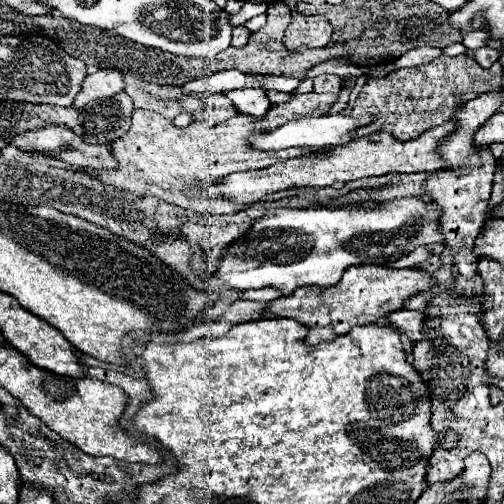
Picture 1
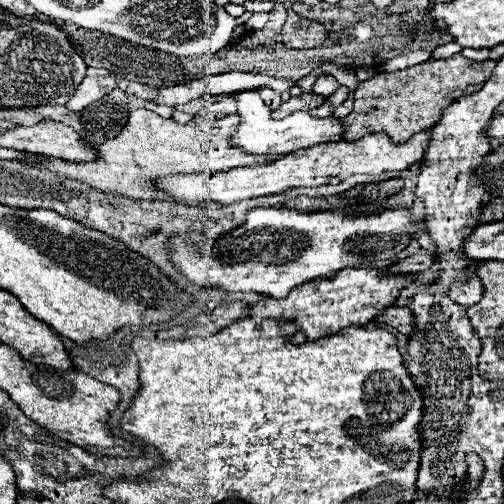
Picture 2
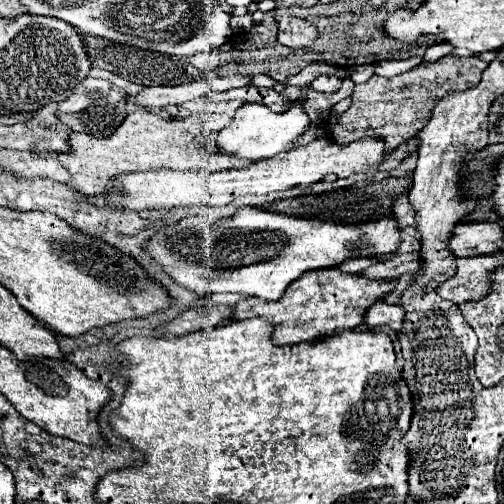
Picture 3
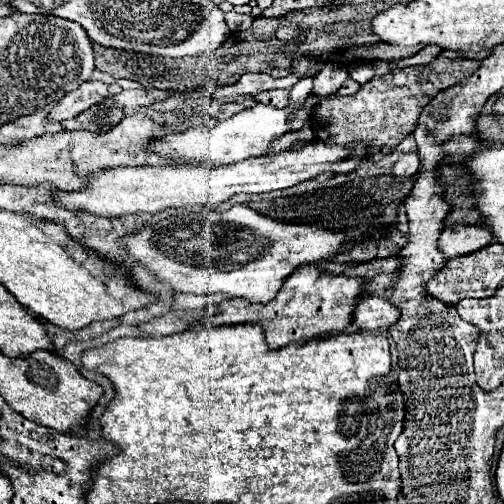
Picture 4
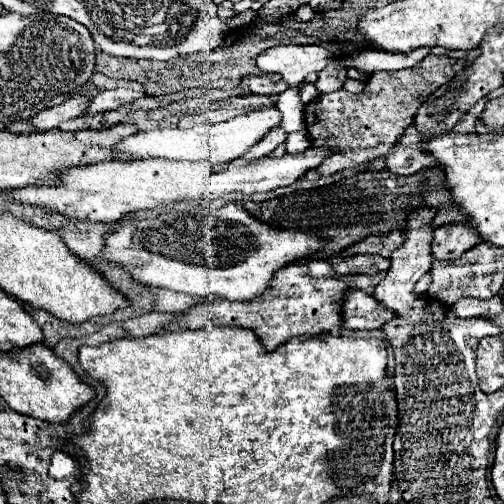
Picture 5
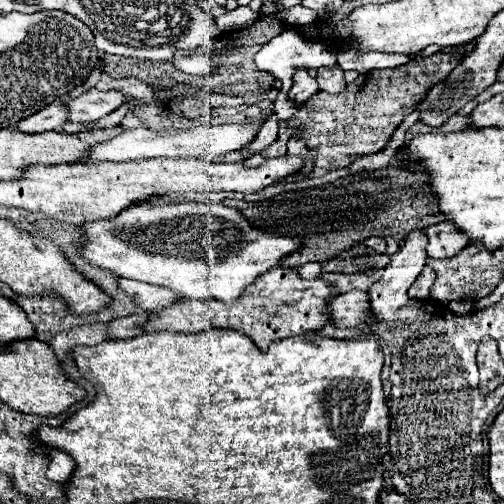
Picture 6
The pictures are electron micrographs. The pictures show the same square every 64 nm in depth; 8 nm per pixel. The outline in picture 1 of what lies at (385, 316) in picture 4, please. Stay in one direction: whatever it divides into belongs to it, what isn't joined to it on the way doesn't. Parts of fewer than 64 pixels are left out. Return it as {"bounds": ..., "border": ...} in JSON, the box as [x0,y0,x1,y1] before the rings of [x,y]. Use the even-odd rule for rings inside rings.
{"bounds":[386,308,424,342],"border":[[[402,308],[402,310],[390,312],[390,314],[386,316],[386,320],[388,320],[394,328],[402,330],[412,342],[416,342],[416,340],[422,338],[422,326],[424,326],[424,314],[422,314],[422,312]]]}

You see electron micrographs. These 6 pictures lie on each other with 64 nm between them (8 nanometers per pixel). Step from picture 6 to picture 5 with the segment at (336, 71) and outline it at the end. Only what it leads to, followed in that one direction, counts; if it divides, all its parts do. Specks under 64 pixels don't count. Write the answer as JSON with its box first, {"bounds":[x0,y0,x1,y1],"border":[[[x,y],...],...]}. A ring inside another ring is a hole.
{"bounds":[316,60,346,94],"border":[[[334,60],[324,70],[318,72],[316,88],[318,88],[320,94],[328,94],[328,92],[340,90],[344,86],[344,80],[346,80],[346,66],[342,62]]]}

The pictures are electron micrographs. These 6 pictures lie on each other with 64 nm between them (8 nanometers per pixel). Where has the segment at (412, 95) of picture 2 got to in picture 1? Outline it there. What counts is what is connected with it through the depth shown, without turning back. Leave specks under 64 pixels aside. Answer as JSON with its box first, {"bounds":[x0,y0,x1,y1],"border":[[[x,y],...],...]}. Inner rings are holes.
{"bounds":[352,56,502,140],"border":[[[438,56],[430,64],[400,68],[384,78],[368,78],[354,104],[352,116],[360,118],[366,114],[374,114],[374,120],[368,126],[356,128],[354,138],[388,130],[398,140],[412,140],[418,134],[426,132],[428,128],[448,122],[452,112],[456,112],[456,108],[466,100],[476,98],[480,92],[498,88],[500,80],[502,80],[502,66],[498,62],[494,62],[486,70],[474,58],[468,56],[454,56],[454,58]]]}

